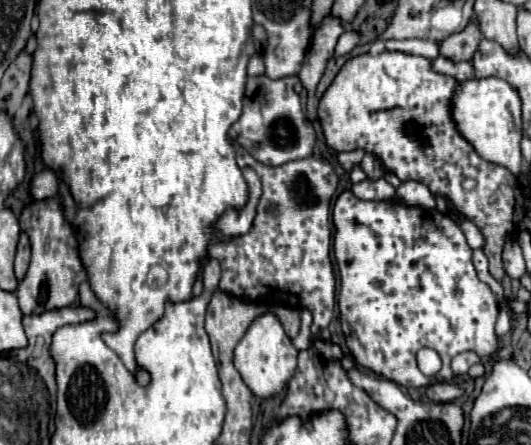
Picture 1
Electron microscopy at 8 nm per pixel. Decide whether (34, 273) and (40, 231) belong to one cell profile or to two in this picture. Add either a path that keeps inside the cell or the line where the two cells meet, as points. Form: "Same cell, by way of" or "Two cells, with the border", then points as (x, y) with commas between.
Same cell, by way of (37, 252)

